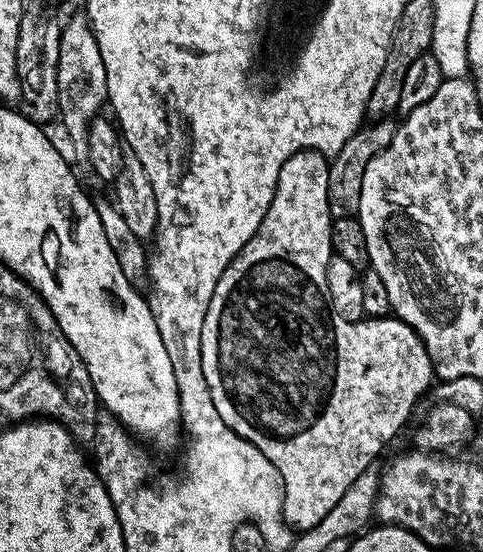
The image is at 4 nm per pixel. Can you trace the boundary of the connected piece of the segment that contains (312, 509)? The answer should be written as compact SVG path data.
M314 149L293 153L293 157L289 157L289 161L285 161L285 165L281 165L281 173L277 177L277 189L273 193L273 201L269 205L269 209L265 213L261 225L257 229L257 233L253 233L251 240L237 253L237 257L227 266L225 273L221 273L221 277L217 281L217 289L213 289L213 297L209 301L209 309L205 313L205 325L201 325L201 369L205 373L205 385L209 385L209 397L213 397L213 405L217 405L217 413L221 413L221 421L225 421L225 425L229 425L229 429L236 431L245 441L249 441L254 447L261 449L261 453L265 453L265 457L269 457L269 461L273 461L273 465L279 470L279 475L283 478L283 522L289 524L289 526L299 533L309 530L311 526L315 526L322 521L322 518L325 517L325 515L337 505L337 501L341 500L341 497L344 496L345 491L349 489L349 485L351 485L353 481L356 481L357 477L360 477L361 473L365 472L367 467L372 466L372 464L376 462L374 459L382 453L383 446L385 446L386 443L406 425L407 418L410 417L411 410L415 407L415 402L417 402L427 390L427 394L432 390L433 382L431 383L431 379L434 380L436 378L435 366L431 363L431 358L425 349L423 339L414 329L412 329L412 327L410 327L410 325L403 322L402 319L398 317L384 317L382 319L364 317L358 319L356 323L354 323L353 321L345 321L345 317L337 317L333 314L331 301L327 297L329 285L325 281L325 269L329 265L329 261L333 254L331 250L332 222L331 210L329 209L328 156L322 155L321 152Z

